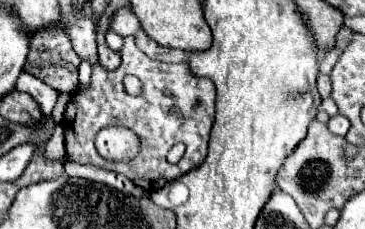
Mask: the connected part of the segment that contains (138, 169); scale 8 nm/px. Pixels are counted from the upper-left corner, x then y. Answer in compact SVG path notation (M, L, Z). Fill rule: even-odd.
M127 36L121 48L121 66L109 72L101 64L95 64L91 86L79 94L73 94L73 104L65 110L65 118L71 118L73 128L73 134L65 134L67 158L79 164L95 164L113 172L121 172L145 192L155 192L157 188L163 188L171 180L177 180L191 168L199 166L201 158L207 156L207 140L215 118L215 86L209 78L197 78L189 70L187 62L165 64L151 60L137 48L135 38ZM125 76L139 78L141 94L131 96L125 90ZM165 92L171 92L173 96ZM173 110L177 110L177 114L173 114ZM105 126L123 126L135 132L141 140L139 154L129 162L109 162L101 158L95 148L95 136ZM177 142L183 142L187 150L177 164L169 164L167 152Z

